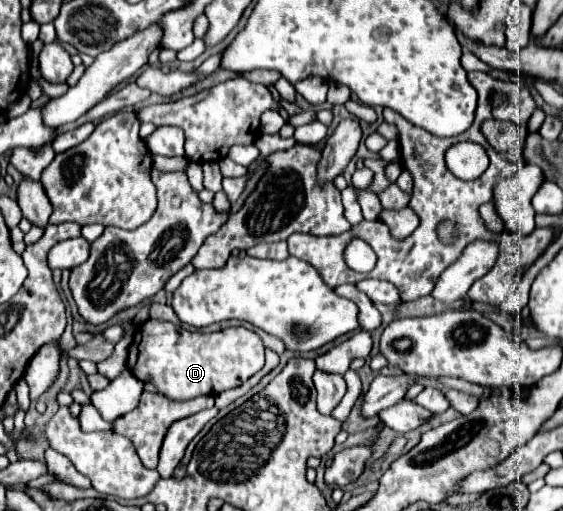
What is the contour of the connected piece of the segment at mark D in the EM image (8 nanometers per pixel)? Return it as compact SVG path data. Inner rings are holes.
M144 321L128 347L128 369L140 381L150 381L174 401L198 395L218 395L248 381L264 367L264 345L254 331L230 327L218 333L190 333L166 321Z

